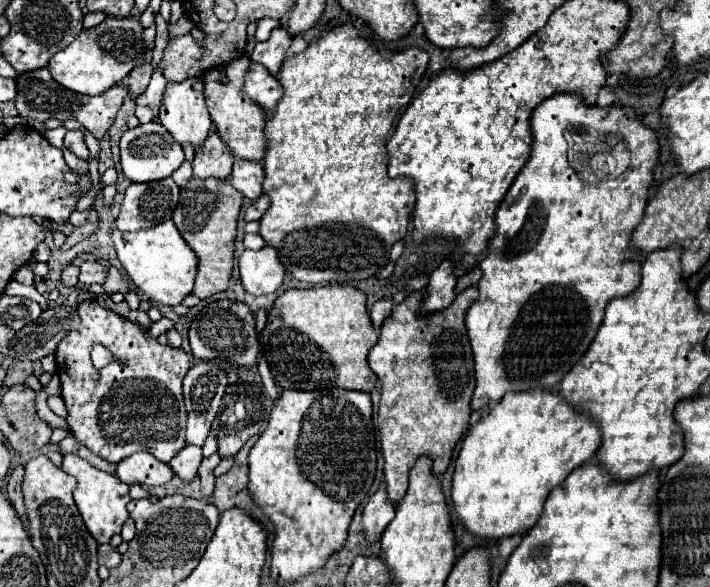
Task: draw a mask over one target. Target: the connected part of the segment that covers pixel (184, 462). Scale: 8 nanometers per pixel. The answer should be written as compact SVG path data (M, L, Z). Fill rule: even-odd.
M183 447L171 461L169 461L169 467L173 469L173 473L177 477L181 477L181 481L185 483L191 483L195 477L197 477L197 469L201 465L201 447Z

